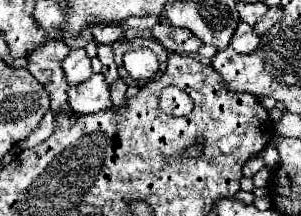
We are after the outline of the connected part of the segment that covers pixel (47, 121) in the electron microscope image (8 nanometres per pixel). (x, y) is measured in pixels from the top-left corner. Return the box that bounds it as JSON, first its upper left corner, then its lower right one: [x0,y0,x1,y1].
[17,112,55,150]

